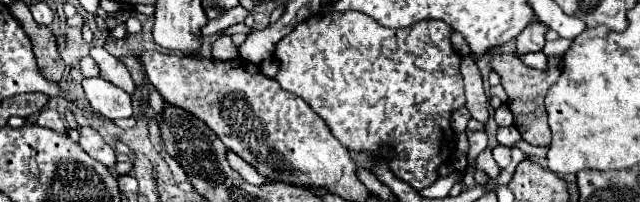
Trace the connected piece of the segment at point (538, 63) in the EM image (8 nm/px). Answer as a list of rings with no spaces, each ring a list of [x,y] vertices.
[[[539,51],[539,53],[527,53],[527,55],[523,55],[523,57],[519,57],[525,65],[529,65],[529,67],[533,67],[533,69],[541,69],[541,71],[545,71],[547,69],[547,57]]]

